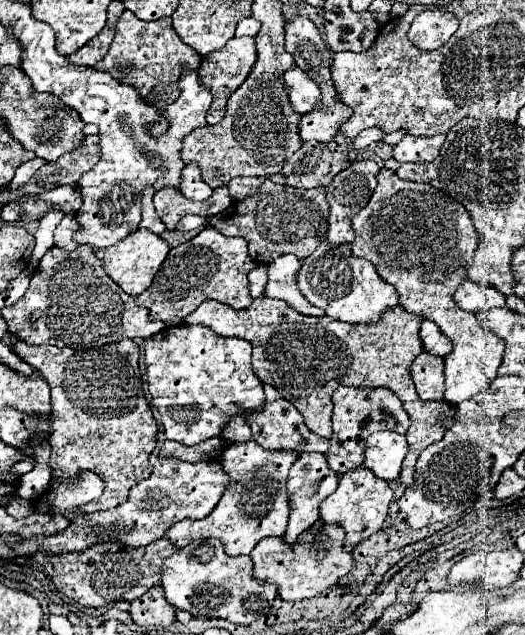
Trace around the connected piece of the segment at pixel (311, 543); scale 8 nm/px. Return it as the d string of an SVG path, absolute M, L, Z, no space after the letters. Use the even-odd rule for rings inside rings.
M318 523L302 539L298 539L298 547L290 551L282 537L266 537L262 539L250 553L254 561L254 577L264 579L268 583L278 585L278 595L284 601L300 601L308 599L308 595L318 595L330 585L338 583L338 575L344 577L348 569L354 565L352 555L344 549L344 533L342 527L322 527ZM340 563L340 569L338 569Z

